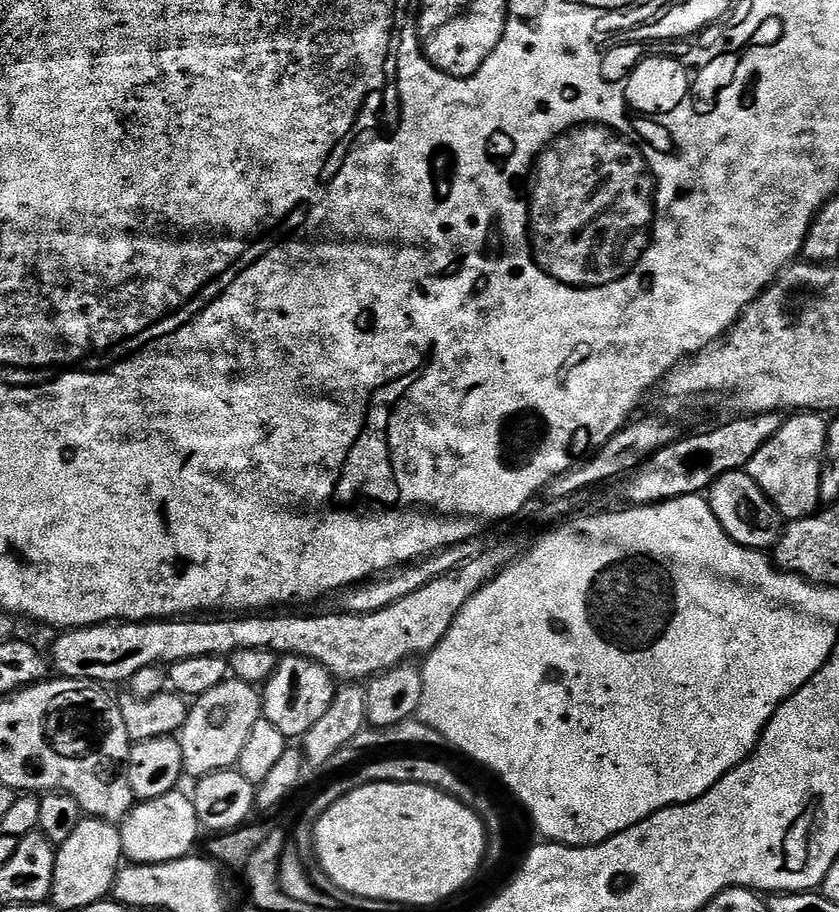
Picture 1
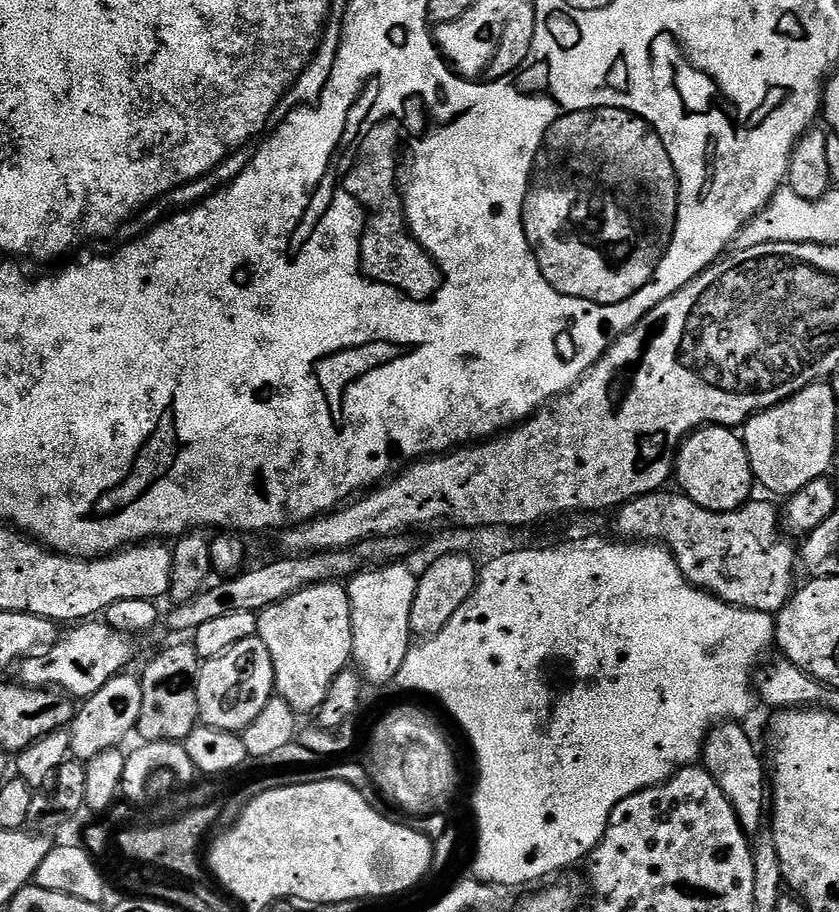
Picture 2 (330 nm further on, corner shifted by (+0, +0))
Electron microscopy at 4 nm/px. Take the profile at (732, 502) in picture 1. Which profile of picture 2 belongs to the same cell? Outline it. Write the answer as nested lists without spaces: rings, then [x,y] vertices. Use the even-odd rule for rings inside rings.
[[[705,426],[689,435],[681,443],[674,465],[674,476],[680,479],[679,491],[689,496],[698,506],[715,512],[733,512],[749,503],[754,485],[750,458],[743,439],[733,429]]]

